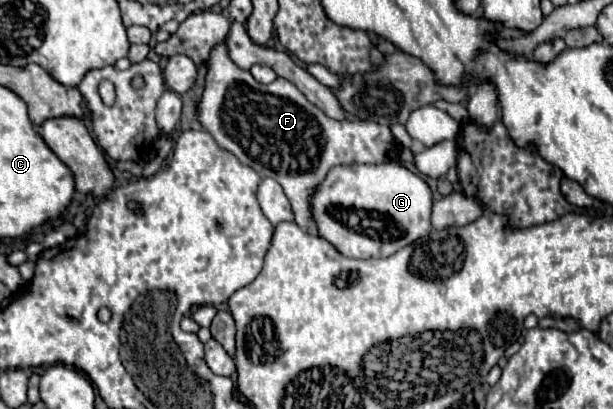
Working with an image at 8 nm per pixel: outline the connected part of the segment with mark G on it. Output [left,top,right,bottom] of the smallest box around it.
[309,162,431,258]

